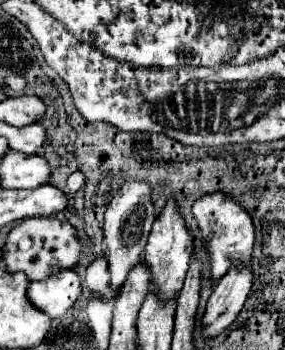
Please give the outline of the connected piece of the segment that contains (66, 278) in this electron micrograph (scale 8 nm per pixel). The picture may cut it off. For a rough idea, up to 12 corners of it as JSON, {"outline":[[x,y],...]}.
{"outline":[[65,269],[33,281],[27,297],[61,317],[81,297],[81,279]]}

